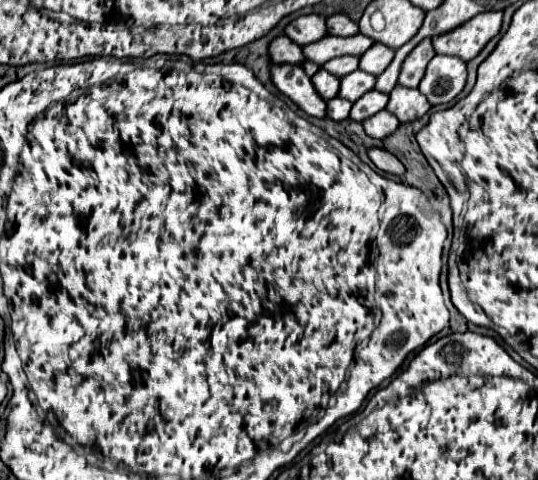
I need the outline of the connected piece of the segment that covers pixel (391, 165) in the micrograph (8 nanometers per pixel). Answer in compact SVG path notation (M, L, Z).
M368 149L368 155L370 155L372 163L374 163L380 171L384 171L384 173L392 173L392 175L402 177L404 171L406 171L404 165L402 165L392 153L388 153L388 151L384 151L384 149Z

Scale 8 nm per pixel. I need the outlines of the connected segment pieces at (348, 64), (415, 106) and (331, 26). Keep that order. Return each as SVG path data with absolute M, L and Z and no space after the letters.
M336 57L336 59L332 59L332 61L326 61L322 67L324 67L326 71L334 73L336 77L344 77L344 75L356 71L356 69L358 69L358 63L360 63L358 57Z
M396 85L386 109L390 113L394 113L402 123L410 123L410 121L426 115L430 107L432 105L418 89L404 89L402 85Z
M344 15L328 17L326 25L328 25L328 33L336 35L336 37L352 37L358 33L358 23L354 23L352 19L348 19Z

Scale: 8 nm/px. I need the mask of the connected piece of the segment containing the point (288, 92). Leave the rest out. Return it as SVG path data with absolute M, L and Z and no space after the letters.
M272 65L272 81L304 113L318 119L326 117L326 101L318 95L302 67L296 69L296 65Z

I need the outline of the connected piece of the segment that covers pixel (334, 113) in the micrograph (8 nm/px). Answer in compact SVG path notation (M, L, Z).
M334 97L332 101L328 101L328 117L334 119L334 121L348 119L350 109L352 109L352 103L344 101L342 97Z

